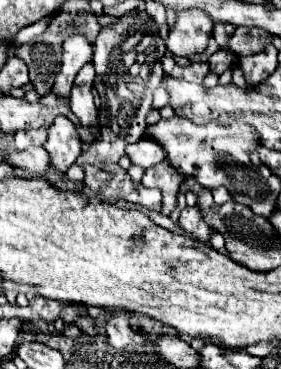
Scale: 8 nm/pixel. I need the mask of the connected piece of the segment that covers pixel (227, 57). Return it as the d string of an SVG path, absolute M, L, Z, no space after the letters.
M221 48L221 50L213 52L207 62L209 62L211 70L215 70L217 74L221 74L221 72L225 72L229 68L235 68L239 64L239 56L235 56L233 52L227 52L225 48Z

